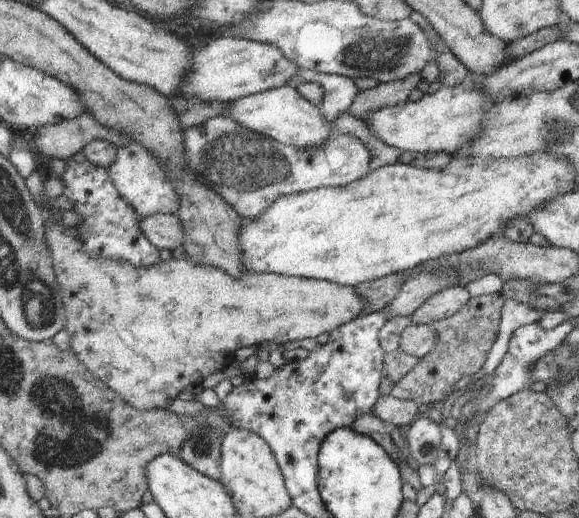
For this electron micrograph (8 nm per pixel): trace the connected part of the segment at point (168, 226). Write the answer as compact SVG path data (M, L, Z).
M155 213L140 220L143 236L159 250L173 251L182 246L184 230L177 215Z

